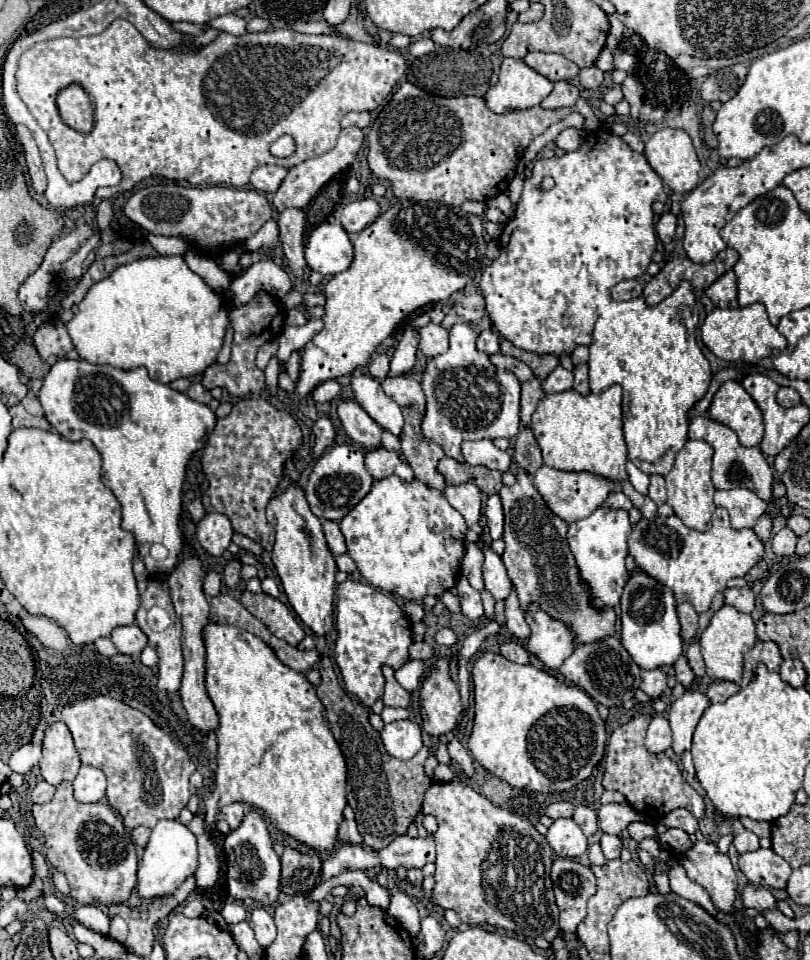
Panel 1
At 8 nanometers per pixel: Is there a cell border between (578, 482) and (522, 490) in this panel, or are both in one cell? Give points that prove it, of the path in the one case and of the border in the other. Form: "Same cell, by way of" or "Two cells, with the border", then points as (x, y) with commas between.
Two cells, with the border (532, 476), (534, 486), (545, 500), (547, 507), (568, 524)

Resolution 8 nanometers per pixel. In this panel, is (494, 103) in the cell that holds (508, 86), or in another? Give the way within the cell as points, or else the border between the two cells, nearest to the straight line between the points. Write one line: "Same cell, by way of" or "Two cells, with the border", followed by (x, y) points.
Same cell, by way of (502, 97)

